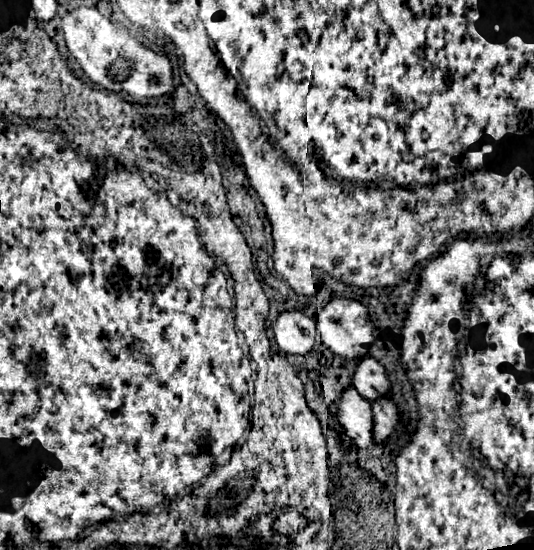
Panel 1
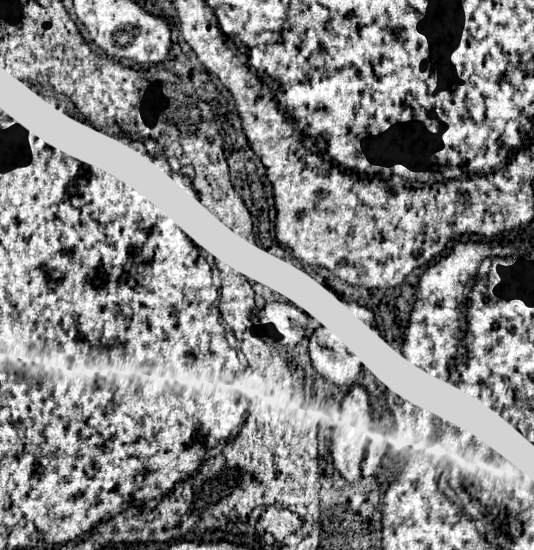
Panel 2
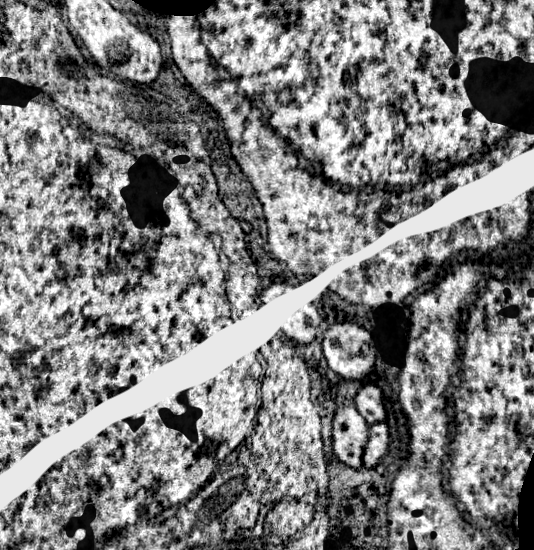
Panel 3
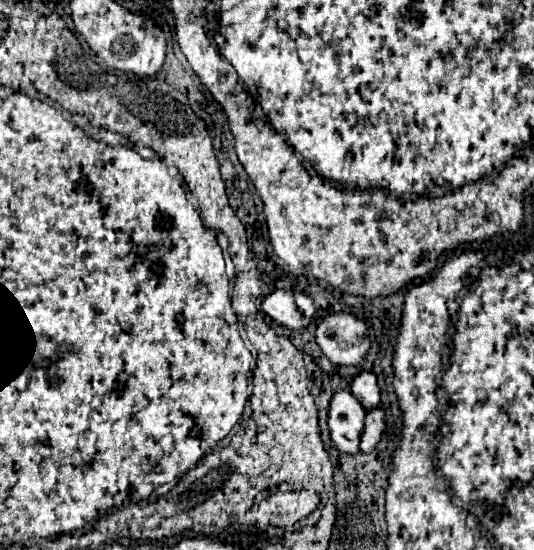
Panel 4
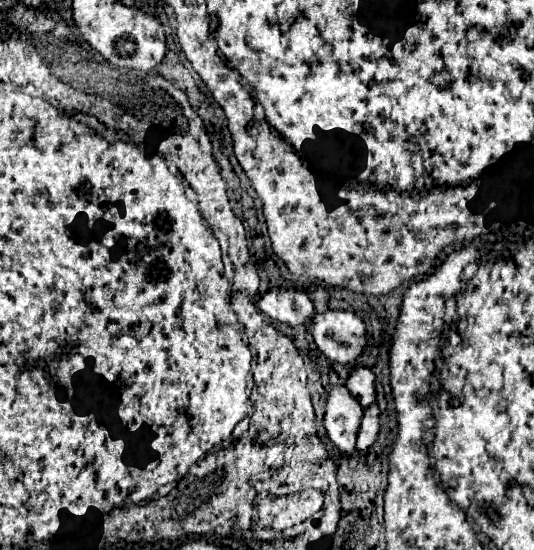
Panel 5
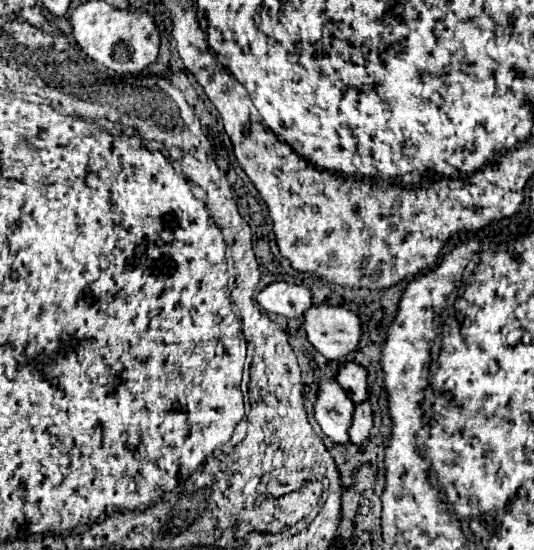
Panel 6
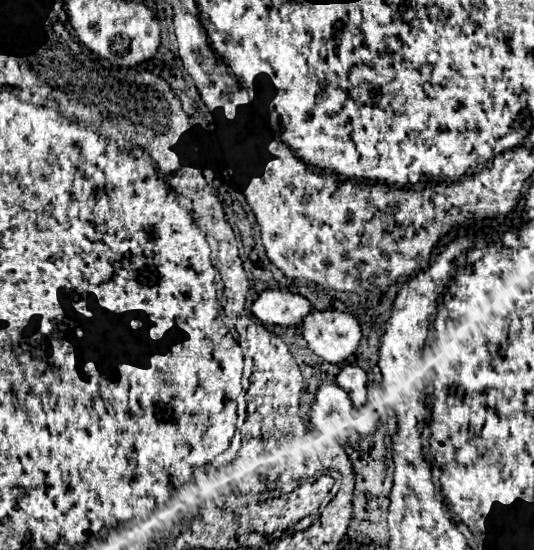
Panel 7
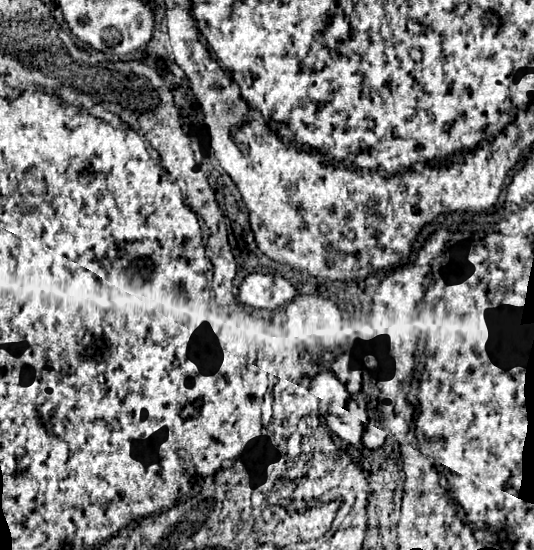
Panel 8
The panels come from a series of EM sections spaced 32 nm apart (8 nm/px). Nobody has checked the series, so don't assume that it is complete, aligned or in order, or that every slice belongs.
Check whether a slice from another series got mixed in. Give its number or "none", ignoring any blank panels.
none

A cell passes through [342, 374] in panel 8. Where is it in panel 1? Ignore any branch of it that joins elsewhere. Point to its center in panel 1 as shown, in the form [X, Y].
[370, 380]

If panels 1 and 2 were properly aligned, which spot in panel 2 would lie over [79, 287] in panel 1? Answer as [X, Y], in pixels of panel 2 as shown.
[58, 289]

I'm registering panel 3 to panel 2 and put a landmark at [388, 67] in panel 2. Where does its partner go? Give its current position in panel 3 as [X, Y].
[378, 69]

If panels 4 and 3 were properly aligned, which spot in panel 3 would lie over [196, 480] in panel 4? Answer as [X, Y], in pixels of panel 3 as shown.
[206, 499]

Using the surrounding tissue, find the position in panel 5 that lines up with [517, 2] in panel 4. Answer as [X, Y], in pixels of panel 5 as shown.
[517, 2]

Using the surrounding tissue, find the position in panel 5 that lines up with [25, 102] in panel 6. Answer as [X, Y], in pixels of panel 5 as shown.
[22, 94]

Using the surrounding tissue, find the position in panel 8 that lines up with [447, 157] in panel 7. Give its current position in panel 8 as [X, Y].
[432, 148]

